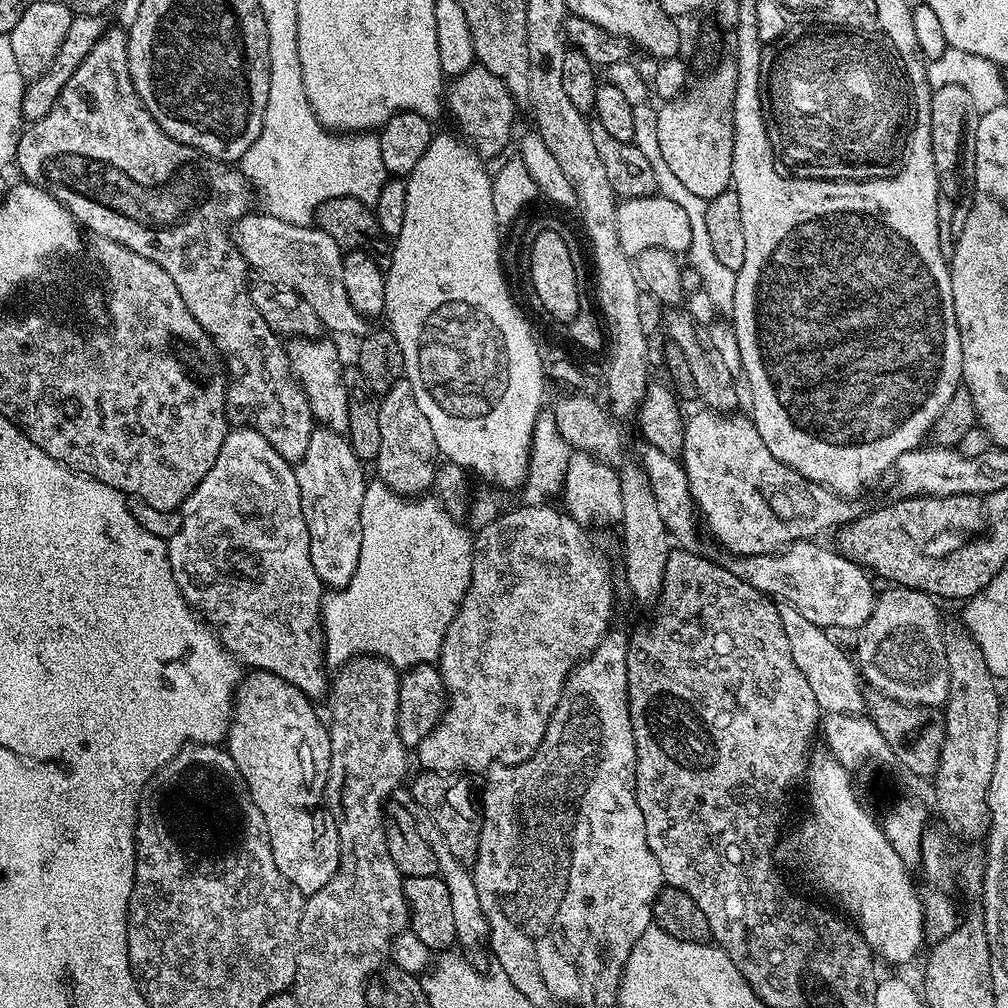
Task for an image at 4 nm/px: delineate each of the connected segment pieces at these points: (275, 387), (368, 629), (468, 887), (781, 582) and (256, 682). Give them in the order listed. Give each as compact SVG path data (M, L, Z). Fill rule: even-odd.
M119 26L109 27L106 34L101 36L94 46L94 50L90 50L90 54L86 54L82 66L78 66L78 70L74 70L74 78L70 78L70 82L66 82L66 86L62 86L62 94L58 94L56 105L50 110L50 114L46 114L41 120L31 121L21 131L14 163L20 168L21 177L27 183L46 189L76 219L77 224L83 226L87 231L88 228L92 231L93 237L110 238L110 242L118 242L122 246L134 250L134 254L142 254L142 258L150 258L154 262L158 262L158 266L162 266L162 270L166 270L166 274L170 274L170 278L174 278L174 286L178 286L178 294L182 294L182 302L186 302L190 314L194 314L194 318L198 318L202 330L206 330L206 334L210 334L214 346L220 351L220 357L224 359L224 368L228 372L226 414L229 421L233 425L252 428L258 434L262 434L262 438L266 438L266 442L270 442L270 446L274 446L274 450L278 450L278 454L282 454L282 458L286 458L290 462L300 460L302 454L306 454L306 446L310 443L310 434L314 427L310 402L306 398L303 388L296 381L296 377L292 374L285 341L276 335L273 328L266 326L266 318L262 318L262 314L258 314L258 306L254 306L250 291L250 279L248 280L250 266L245 262L244 255L238 250L238 246L232 241L228 229L233 222L248 215L254 204L254 189L248 183L247 178L240 173L239 167L210 158L206 154L170 138L170 134L166 134L166 130L162 130L158 126L158 122L150 114L150 110L146 110L142 98L138 98L132 85L132 79L128 73L128 38L125 29Z
M372 478L365 483L364 497L362 498L362 550L358 554L358 568L354 578L344 588L329 591L320 605L320 618L324 633L324 659L327 667L339 670L358 656L379 656L389 660L398 670L407 670L419 664L431 664L439 661L442 642L446 638L446 630L450 622L454 622L456 611L464 601L466 590L470 586L472 577L472 542L474 536L459 519L448 513L440 501L432 494L424 494L419 498L405 498L390 490L378 478Z
M407 787L397 788L394 800L395 803L406 806L406 810L410 810L410 814L416 819L418 834L422 834L422 838L426 838L426 842L434 850L436 871L440 879L446 882L446 890L450 890L450 906L454 909L456 944L468 954L480 952L483 948L485 951L489 947L488 923L486 914L482 914L482 902L478 902L478 886L474 886L469 865L458 862L458 858L454 858L450 846L446 846L446 842L442 838L442 830L438 830L438 826L434 826L434 822L426 814L426 810L422 810L422 806L418 806L418 802L412 800L411 791Z
M815 539L798 540L783 550L766 556L740 558L735 561L737 576L754 585L765 596L794 606L798 614L810 618L814 626L825 630L858 630L870 618L877 589L872 589L869 573L859 564L841 556L839 551L823 548Z
M252 670L241 679L239 688L236 689L236 699L234 701L234 711L232 714L232 725L228 728L226 737L226 750L230 754L230 758L234 758L234 766L238 766L238 770L242 774L242 778L248 784L250 794L254 798L254 802L258 806L258 810L262 810L262 818L266 822L266 830L270 834L270 846L274 850L274 863L278 866L278 870L282 870L282 874L290 881L294 887L305 894L311 894L322 890L322 886L326 886L326 882L330 882L330 878L334 878L334 874L338 870L338 862L340 861L340 843L338 842L338 830L334 818L326 810L322 810L325 803L324 787L328 781L328 771L330 770L330 738L328 737L328 724L320 721L320 716L316 713L317 705L305 696L304 691L295 688L290 682L286 682L281 676L275 676L273 672L265 672L263 670Z

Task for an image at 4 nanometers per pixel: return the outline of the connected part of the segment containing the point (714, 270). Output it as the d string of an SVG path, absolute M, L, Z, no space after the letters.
M648 102L632 105L634 110L634 138L632 143L636 145L638 150L642 150L642 154L646 154L646 159L649 160L650 166L654 166L659 195L670 198L670 202L678 202L678 206L682 206L682 210L686 210L686 214L690 218L690 246L686 253L686 259L688 259L687 263L694 270L698 270L698 274L702 278L702 289L706 291L707 296L711 297L717 313L731 313L734 306L736 272L730 270L730 266L722 266L722 262L718 262L718 257L714 255L714 249L710 242L710 233L706 231L708 201L695 195L693 191L686 190L686 187L682 186L681 179L666 166L666 161L662 158L661 143L658 142L659 114L657 109L655 107L651 108L650 105L651 103Z

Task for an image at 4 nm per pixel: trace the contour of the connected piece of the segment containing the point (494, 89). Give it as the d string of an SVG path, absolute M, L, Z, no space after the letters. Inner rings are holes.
M473 66L451 81L446 92L446 108L456 119L459 131L470 141L477 153L492 158L503 153L512 136L512 123L516 120L518 101L508 88L490 70Z

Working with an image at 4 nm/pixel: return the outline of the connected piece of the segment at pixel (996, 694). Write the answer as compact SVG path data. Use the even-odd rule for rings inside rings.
M959 619L944 624L944 645L950 690L948 702L942 708L944 741L934 777L934 812L940 815L939 823L953 837L983 837L989 830L987 787L990 786L994 758L998 758L998 718L1002 707L1000 692L996 689L998 680L990 674L978 642L974 642Z

